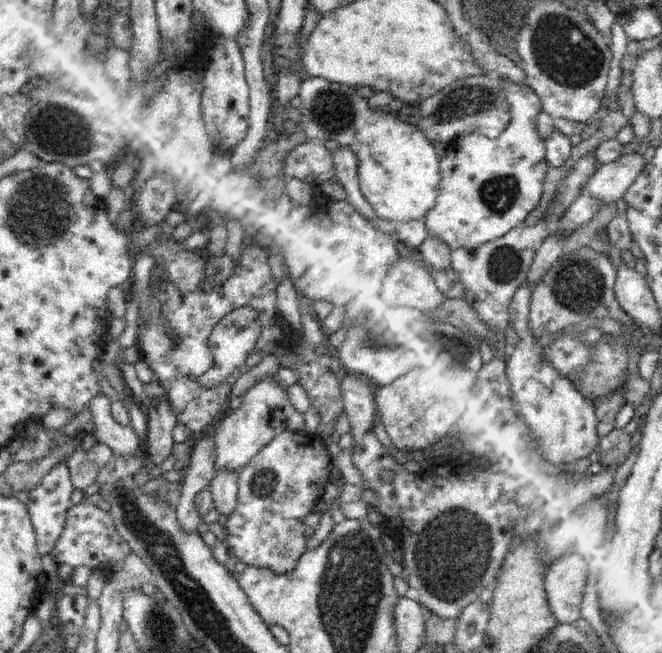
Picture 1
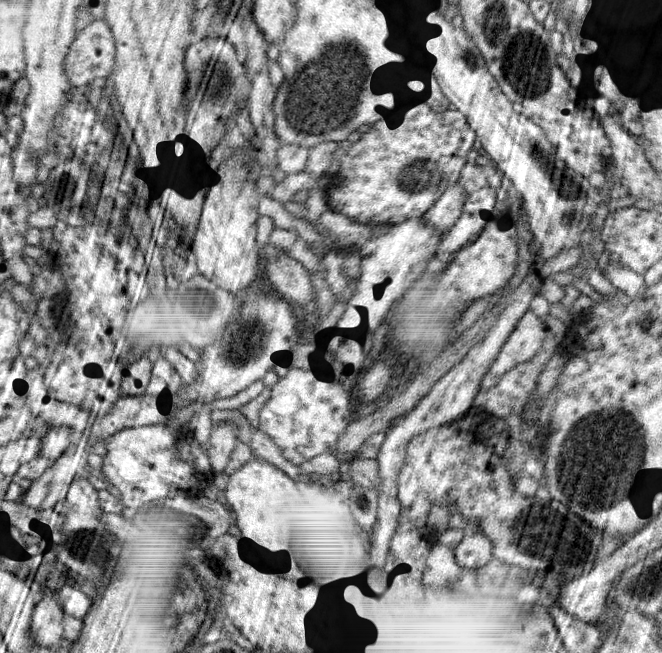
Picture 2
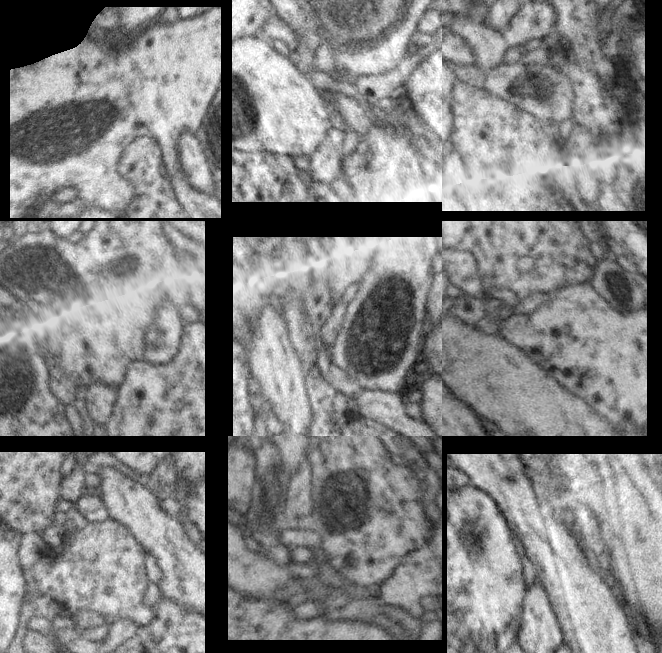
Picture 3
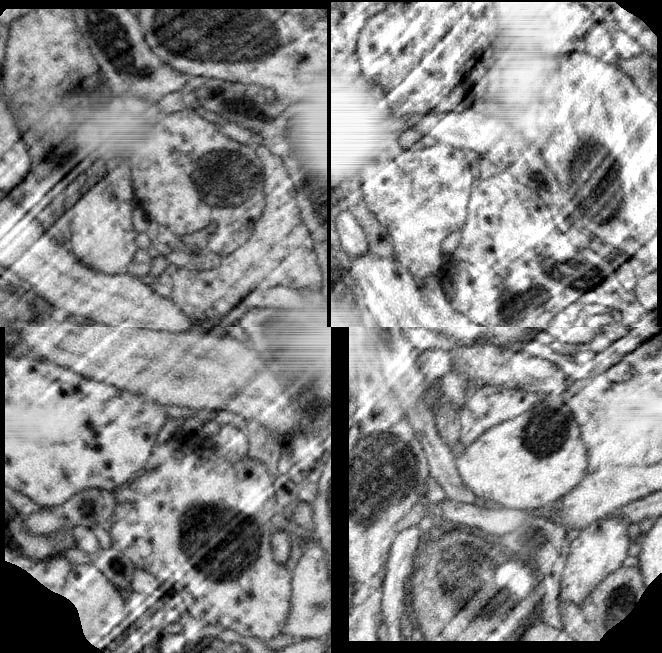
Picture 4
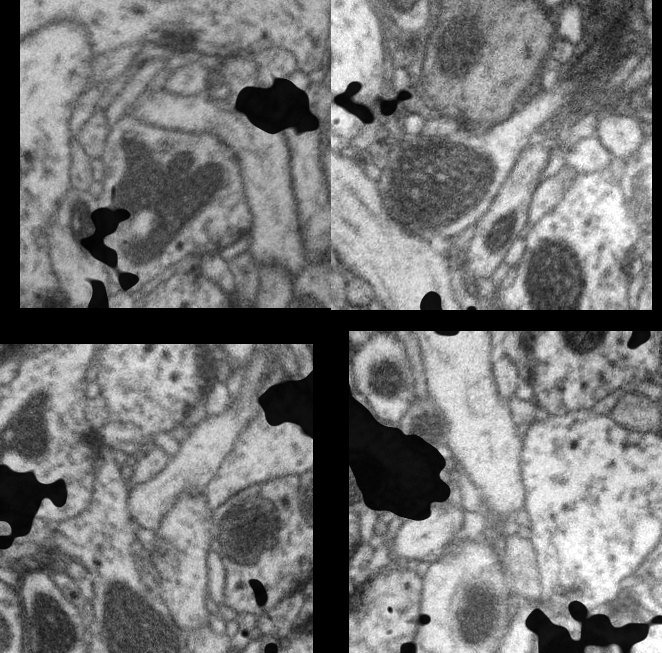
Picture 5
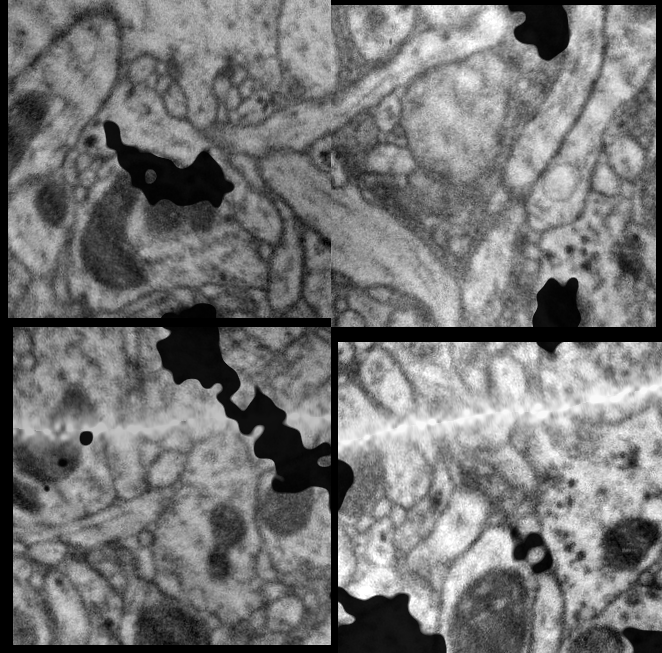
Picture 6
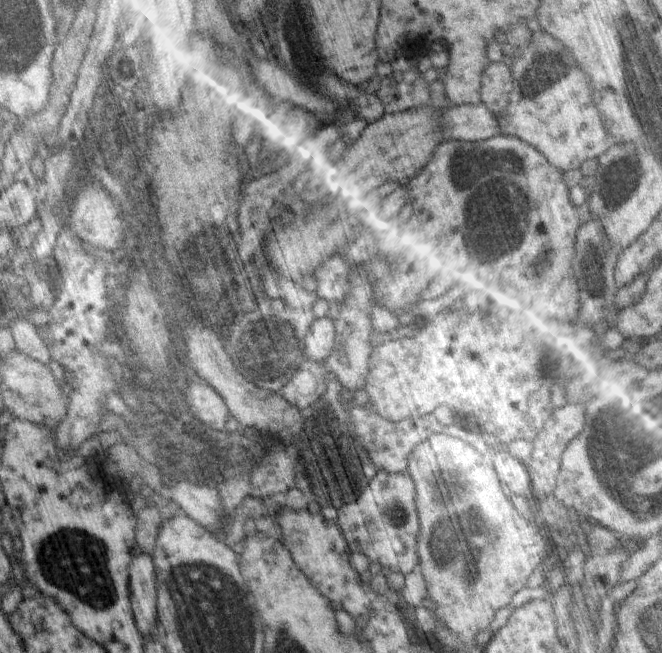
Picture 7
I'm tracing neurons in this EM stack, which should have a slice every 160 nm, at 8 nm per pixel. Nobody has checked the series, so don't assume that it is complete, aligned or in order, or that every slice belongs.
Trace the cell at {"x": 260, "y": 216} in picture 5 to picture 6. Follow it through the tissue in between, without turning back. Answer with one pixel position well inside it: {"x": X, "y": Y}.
{"x": 130, "y": 119}

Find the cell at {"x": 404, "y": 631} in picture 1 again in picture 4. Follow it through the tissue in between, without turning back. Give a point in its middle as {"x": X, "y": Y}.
{"x": 2, "y": 154}

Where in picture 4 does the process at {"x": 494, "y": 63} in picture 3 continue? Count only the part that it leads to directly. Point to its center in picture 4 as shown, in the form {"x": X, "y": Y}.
{"x": 377, "y": 477}

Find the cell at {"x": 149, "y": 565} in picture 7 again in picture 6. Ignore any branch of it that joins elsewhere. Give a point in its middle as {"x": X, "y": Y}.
{"x": 547, "y": 624}

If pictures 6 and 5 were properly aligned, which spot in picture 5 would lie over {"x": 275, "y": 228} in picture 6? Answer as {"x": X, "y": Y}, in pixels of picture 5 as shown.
{"x": 284, "y": 187}

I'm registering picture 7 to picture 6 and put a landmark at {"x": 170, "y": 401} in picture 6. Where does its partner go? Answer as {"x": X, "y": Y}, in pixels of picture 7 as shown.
{"x": 522, "y": 393}

